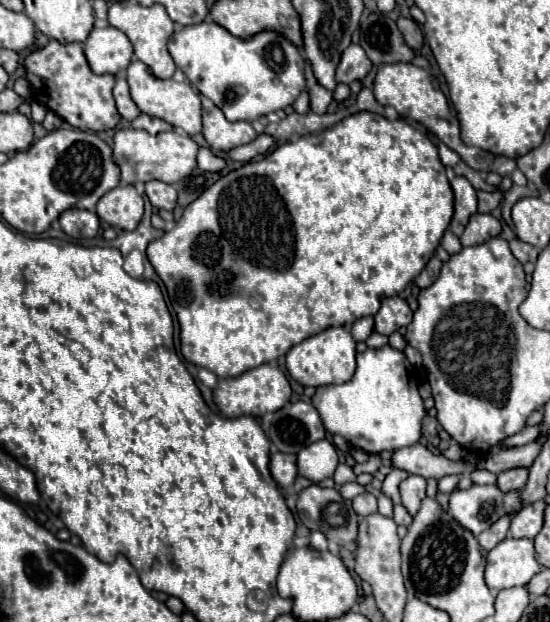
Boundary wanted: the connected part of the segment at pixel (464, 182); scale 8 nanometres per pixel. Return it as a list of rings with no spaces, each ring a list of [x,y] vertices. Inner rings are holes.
[[[454,177],[450,185],[454,191],[454,217],[448,229],[454,235],[462,235],[470,215],[476,213],[476,191],[466,177]]]

